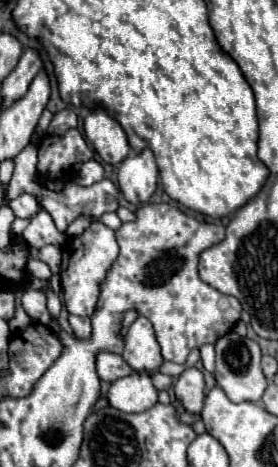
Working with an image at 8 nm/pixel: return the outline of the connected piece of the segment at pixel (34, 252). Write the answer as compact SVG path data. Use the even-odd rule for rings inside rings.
M55 245L49 247L41 247L41 249L29 249L29 259L41 259L45 261L53 273L59 273L59 265L61 265L61 249Z

